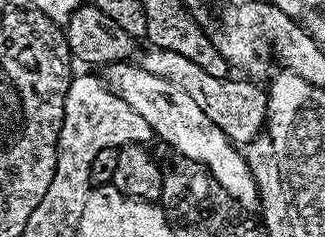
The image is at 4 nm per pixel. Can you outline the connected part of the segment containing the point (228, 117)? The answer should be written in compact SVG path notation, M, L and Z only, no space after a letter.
M153 47L140 60L140 68L146 73L166 78L173 88L192 95L192 105L204 111L210 122L220 131L224 131L227 142L246 145L263 132L266 123L267 90L250 81L230 81L229 76L217 77L208 75L204 67L196 67L192 59L184 59L184 55L176 55L176 51L164 51Z

